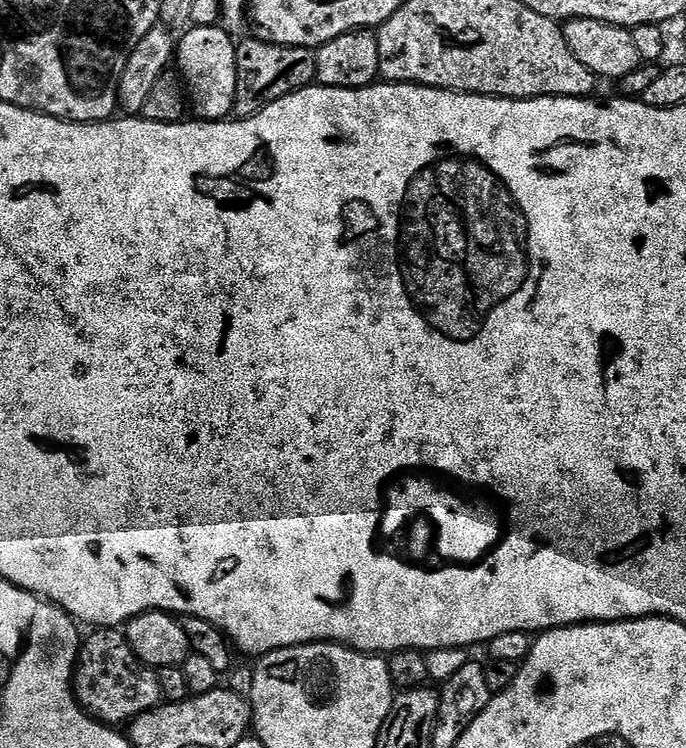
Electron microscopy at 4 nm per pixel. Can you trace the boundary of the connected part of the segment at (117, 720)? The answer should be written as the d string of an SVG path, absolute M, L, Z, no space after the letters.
M98 628L89 633L80 645L80 656L72 674L72 687L81 708L105 726L124 726L151 708L159 708L162 697L157 669L140 663L128 645L127 635L114 628Z

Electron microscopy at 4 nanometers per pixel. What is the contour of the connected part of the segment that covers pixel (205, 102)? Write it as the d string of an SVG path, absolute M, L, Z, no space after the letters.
M192 26L181 36L184 37L179 37L176 45L174 64L177 69L180 67L179 79L186 89L191 111L193 108L200 120L218 121L231 117L236 106L237 41L220 26Z

